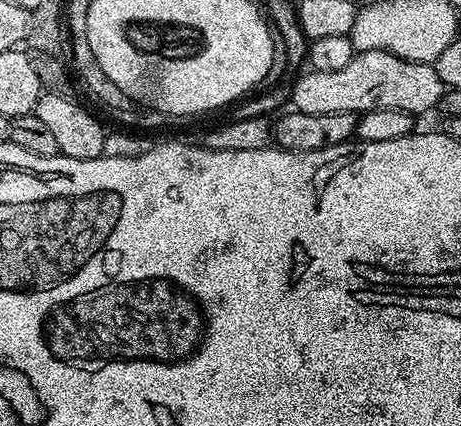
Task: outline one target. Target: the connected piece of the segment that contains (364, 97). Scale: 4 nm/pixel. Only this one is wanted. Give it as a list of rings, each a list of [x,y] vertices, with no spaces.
[[[365,51],[356,53],[353,59],[345,67],[337,71],[317,71],[311,69],[304,77],[295,81],[291,89],[291,101],[296,110],[309,115],[329,115],[337,111],[362,115],[371,109],[393,108],[397,111],[420,115],[436,108],[443,94],[444,85],[441,83],[441,75],[437,75],[434,64],[425,61],[406,61],[389,51]]]

